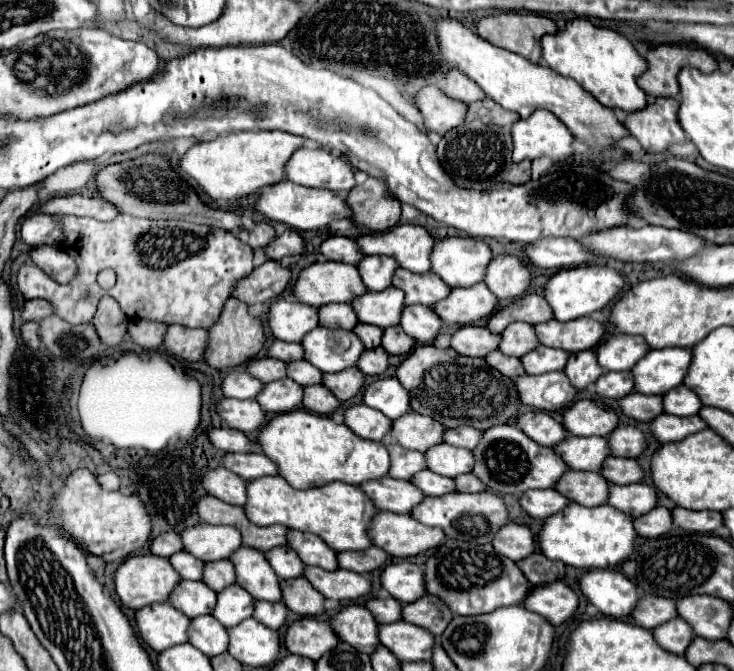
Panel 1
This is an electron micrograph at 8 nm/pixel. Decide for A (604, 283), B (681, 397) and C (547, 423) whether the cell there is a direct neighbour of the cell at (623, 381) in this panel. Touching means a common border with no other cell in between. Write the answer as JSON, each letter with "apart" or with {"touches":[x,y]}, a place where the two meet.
{"A":"apart","B":"apart","C":"apart"}

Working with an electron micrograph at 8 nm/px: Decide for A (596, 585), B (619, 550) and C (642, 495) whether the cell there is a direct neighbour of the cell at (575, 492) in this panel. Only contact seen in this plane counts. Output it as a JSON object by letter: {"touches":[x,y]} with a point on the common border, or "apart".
{"A":"apart","B":{"touches":[588,506]},"C":{"touches":[608,493]}}

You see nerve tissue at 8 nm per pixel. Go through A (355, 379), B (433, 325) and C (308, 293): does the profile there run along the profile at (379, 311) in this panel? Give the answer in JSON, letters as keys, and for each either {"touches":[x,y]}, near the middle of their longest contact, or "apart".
{"A":"apart","B":{"touches":[400,314]},"C":{"touches":[358,296]}}

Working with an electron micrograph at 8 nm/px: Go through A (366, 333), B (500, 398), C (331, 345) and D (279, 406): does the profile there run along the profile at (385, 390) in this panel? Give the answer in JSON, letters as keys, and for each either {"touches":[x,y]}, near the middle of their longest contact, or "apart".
{"A":"apart","B":{"touches":[407,391]},"C":"apart","D":"apart"}

